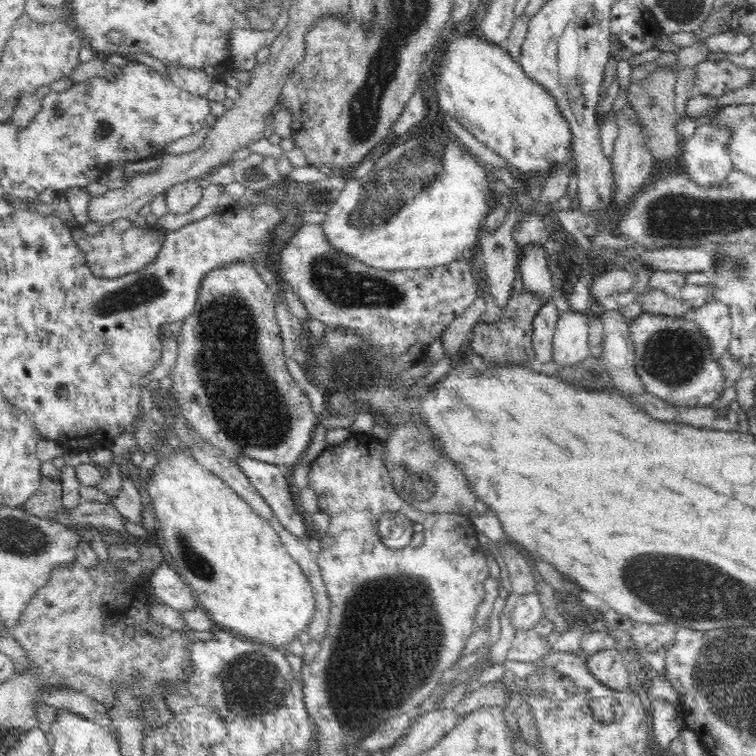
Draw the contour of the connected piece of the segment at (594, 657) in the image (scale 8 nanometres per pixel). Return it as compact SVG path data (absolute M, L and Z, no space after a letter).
M604 649L586 656L587 667L602 684L616 691L632 689L629 672L618 649Z

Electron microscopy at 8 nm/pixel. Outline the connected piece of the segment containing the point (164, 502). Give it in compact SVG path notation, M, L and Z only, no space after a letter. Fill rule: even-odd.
M185 451L170 454L166 458L160 458L153 469L152 475L147 481L144 481L144 484L147 504L155 510L156 519L158 520L159 527L162 529L161 536L164 537L166 548L168 548L168 552L172 559L174 559L176 566L178 566L178 576L192 589L200 606L205 609L207 615L215 623L216 630L227 631L243 641L264 643L286 651L293 640L298 639L301 634L307 633L312 623L312 618L314 618L314 610L316 610L314 591L312 591L308 577L303 574L297 561L289 555L287 549L282 544L281 538L271 526L270 522L266 521L262 516L255 514L253 509L236 491L232 491L230 486L226 485L219 476L216 476L213 471L198 464L193 455Z

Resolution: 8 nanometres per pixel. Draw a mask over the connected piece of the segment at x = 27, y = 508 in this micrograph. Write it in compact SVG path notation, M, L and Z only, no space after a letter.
M40 478L40 489L30 498L23 508L25 515L46 518L54 521L56 514L64 510L62 504L63 491L62 481L57 478Z

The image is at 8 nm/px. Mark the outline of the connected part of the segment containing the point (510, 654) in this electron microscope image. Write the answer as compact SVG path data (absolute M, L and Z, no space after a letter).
M534 629L516 630L512 646L507 650L507 659L538 664L544 656L552 652L547 642L546 638L539 636Z

